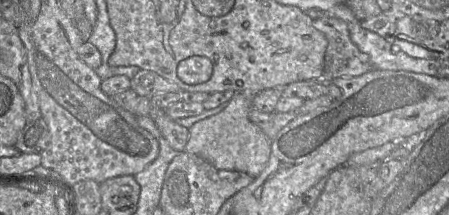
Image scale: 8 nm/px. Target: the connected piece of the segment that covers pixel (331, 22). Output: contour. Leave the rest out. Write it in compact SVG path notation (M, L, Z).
M322 17L313 20L327 41L324 79L357 77L373 70L369 56L351 41L347 24L337 18Z

